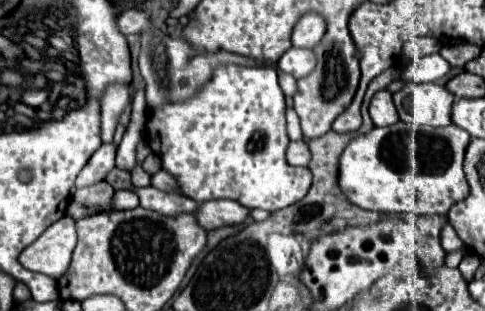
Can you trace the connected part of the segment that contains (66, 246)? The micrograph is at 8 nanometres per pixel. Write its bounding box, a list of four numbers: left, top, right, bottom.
[20,216,74,280]

